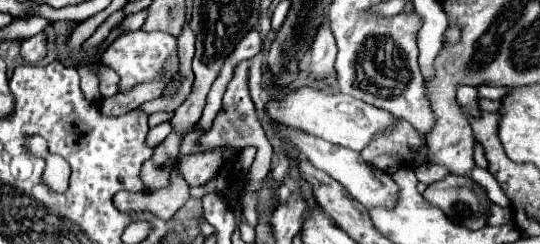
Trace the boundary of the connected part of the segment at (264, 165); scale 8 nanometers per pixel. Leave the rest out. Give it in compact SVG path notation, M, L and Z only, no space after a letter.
M240 62L234 70L234 78L230 80L228 88L226 88L226 94L222 98L222 108L214 120L214 126L212 130L200 140L202 146L208 146L208 148L214 148L214 146L224 146L224 144L230 144L234 146L236 150L244 148L244 146L256 146L258 148L258 154L256 154L256 162L252 162L252 168L250 168L250 174L246 174L246 190L248 192L242 192L242 213L245 216L248 224L255 228L258 222L258 215L256 208L252 206L252 202L256 200L254 190L258 190L258 184L266 178L268 170L270 170L270 158L272 158L272 146L262 130L262 124L260 124L260 118L256 114L256 108L254 108L254 102L250 98L250 92L248 92L248 62Z

